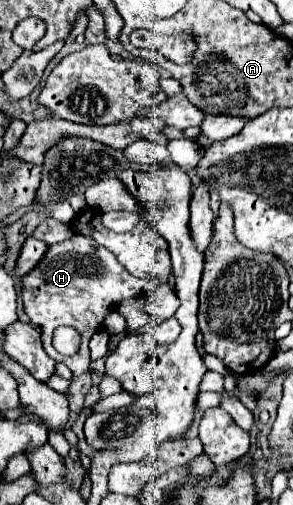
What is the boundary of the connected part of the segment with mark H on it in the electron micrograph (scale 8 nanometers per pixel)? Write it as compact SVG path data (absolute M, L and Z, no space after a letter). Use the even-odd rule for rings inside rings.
M73 236L59 244L51 244L39 264L21 278L21 298L23 310L29 316L31 324L41 330L43 347L49 357L56 362L63 362L73 370L73 376L81 376L89 370L89 340L95 332L103 330L103 320L117 310L119 302L125 298L135 298L141 294L155 292L161 282L155 278L135 278L125 266L113 258L103 246L85 236ZM57 326L73 326L81 332L81 348L75 356L63 356L53 348L51 338Z

